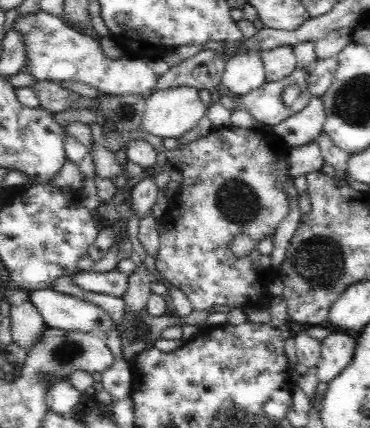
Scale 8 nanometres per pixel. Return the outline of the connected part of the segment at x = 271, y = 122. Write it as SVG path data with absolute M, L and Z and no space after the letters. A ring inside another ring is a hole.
M296 67L293 73L285 79L265 82L259 88L243 95L241 105L253 113L256 121L262 121L262 123L267 123L268 127L274 127L280 121L284 121L286 117L298 113L310 101L312 94L309 85L312 71L314 68L301 69ZM292 84L298 85L300 93L291 105L286 106L282 100L282 91Z

